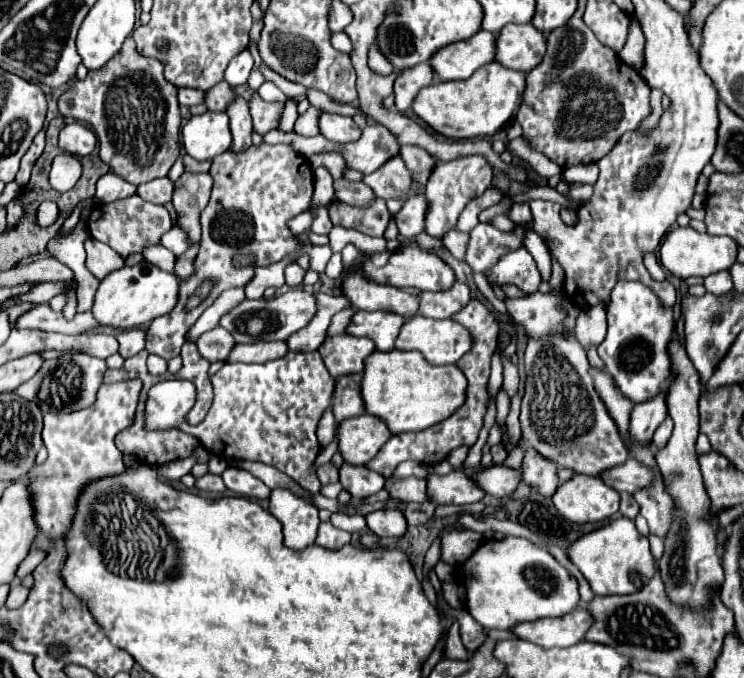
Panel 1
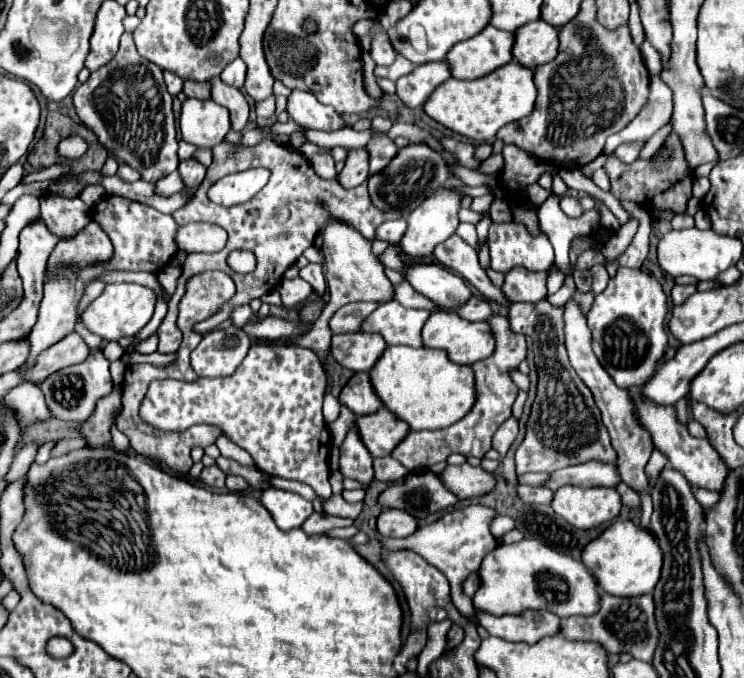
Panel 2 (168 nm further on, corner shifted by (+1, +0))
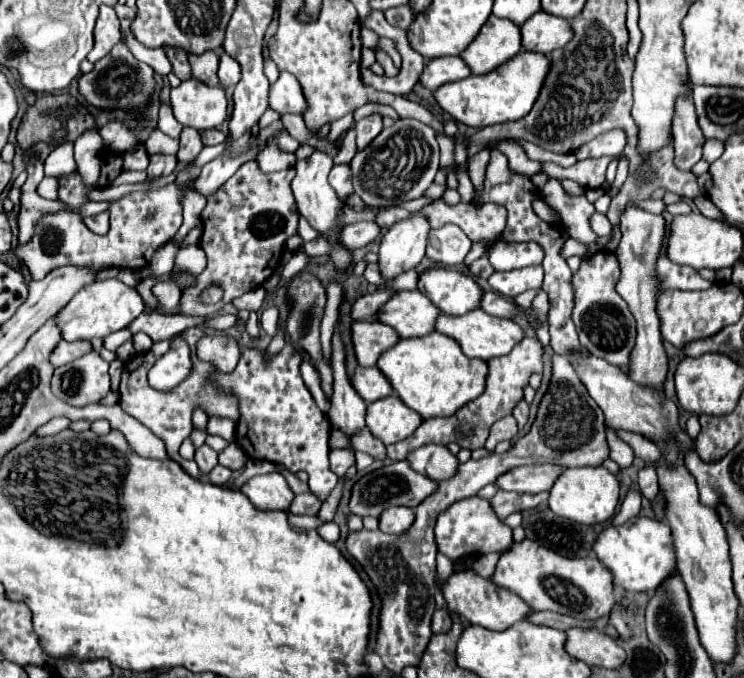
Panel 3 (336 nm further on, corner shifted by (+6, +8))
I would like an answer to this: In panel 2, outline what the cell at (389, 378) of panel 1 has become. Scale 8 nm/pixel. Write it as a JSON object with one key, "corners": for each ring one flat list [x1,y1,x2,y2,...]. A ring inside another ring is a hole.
{"corners":[[388,346,370,370,370,382,384,408,408,422,410,430,448,428,464,418,476,400,472,368,450,362,442,350]]}

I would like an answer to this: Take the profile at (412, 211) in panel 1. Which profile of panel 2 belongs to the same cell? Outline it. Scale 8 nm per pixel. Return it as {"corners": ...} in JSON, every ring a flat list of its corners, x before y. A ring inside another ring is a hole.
{"corners":[[406,218,390,220,390,222,384,222,384,224,380,226,380,230,376,230,376,238,378,238,378,240,388,240,390,244,396,244,396,242,402,240,406,228,408,228]]}

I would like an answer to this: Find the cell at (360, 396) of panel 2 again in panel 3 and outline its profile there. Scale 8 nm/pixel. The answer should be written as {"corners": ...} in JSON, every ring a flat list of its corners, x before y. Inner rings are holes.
{"corners":[[357,368,351,382,355,382,355,390,359,390,361,398,365,402,375,402,385,396,393,394,393,388,385,374,377,368]]}

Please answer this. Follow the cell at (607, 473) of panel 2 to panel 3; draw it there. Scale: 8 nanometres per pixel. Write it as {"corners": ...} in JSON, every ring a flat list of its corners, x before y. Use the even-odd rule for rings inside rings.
{"corners":[[517,466,509,472,501,474,495,480,495,486,505,492,519,492,519,494,539,494,543,490,551,490,553,480,561,474,563,468,559,466]]}

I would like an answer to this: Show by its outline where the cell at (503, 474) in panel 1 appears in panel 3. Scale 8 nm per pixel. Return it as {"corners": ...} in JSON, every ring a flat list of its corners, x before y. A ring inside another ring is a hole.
{"corners":[[443,444,421,446,413,452,409,452,405,460,409,462,409,466,415,472,427,474,435,482,441,482,443,478,451,478,451,474,455,474,455,470,459,466,457,456,453,456,447,450,447,446,443,446]]}

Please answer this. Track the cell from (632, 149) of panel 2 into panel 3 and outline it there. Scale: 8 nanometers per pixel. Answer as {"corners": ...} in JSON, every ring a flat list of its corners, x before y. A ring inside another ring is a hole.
{"corners":[[593,158,593,160,583,160,583,162,577,162,575,166,571,168,561,168,553,162,543,162,541,164,541,170,545,174,555,174,555,178,559,180,565,180,565,178,571,178,575,182,579,182,583,188,601,188,605,184,603,176,605,176,605,170,607,170,607,164,611,162,613,158]]}

